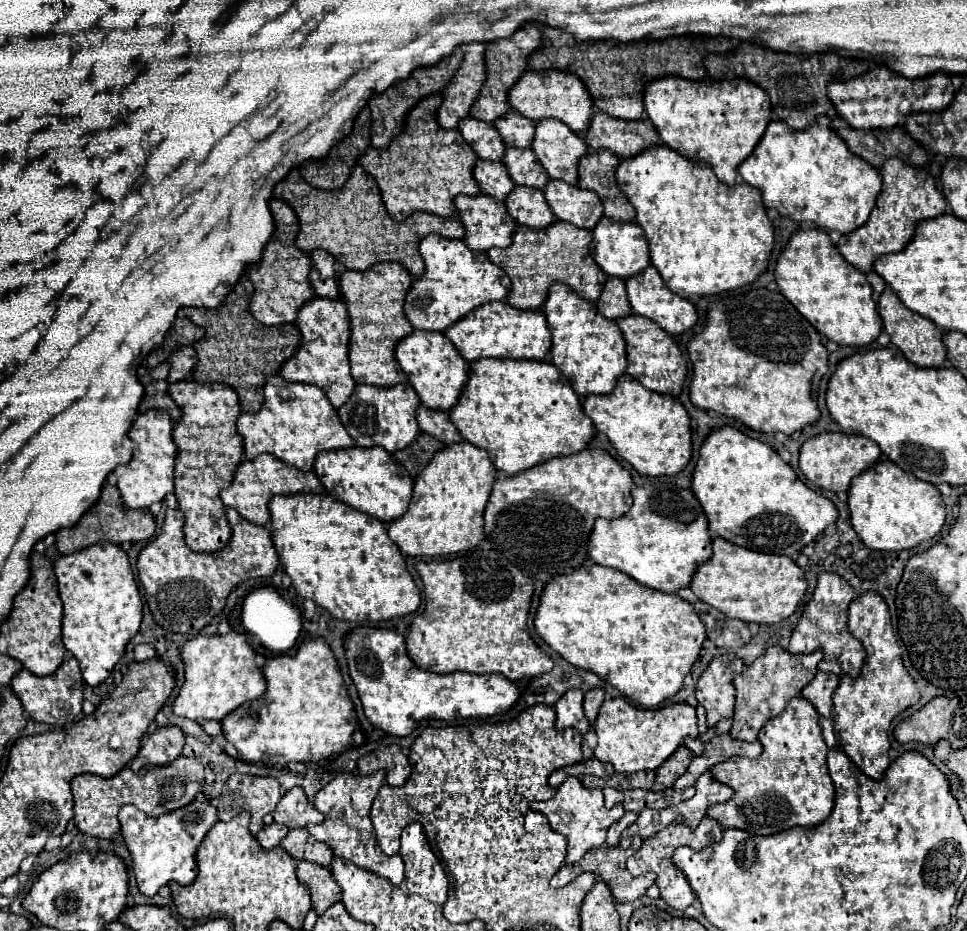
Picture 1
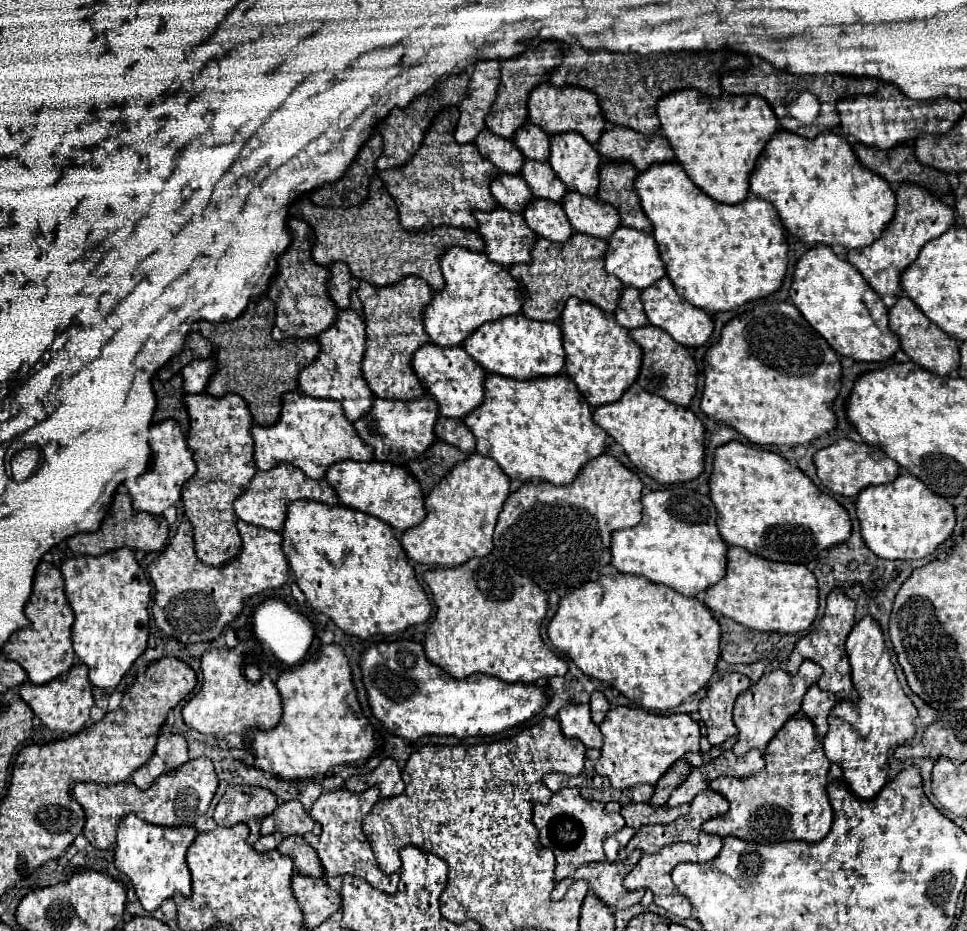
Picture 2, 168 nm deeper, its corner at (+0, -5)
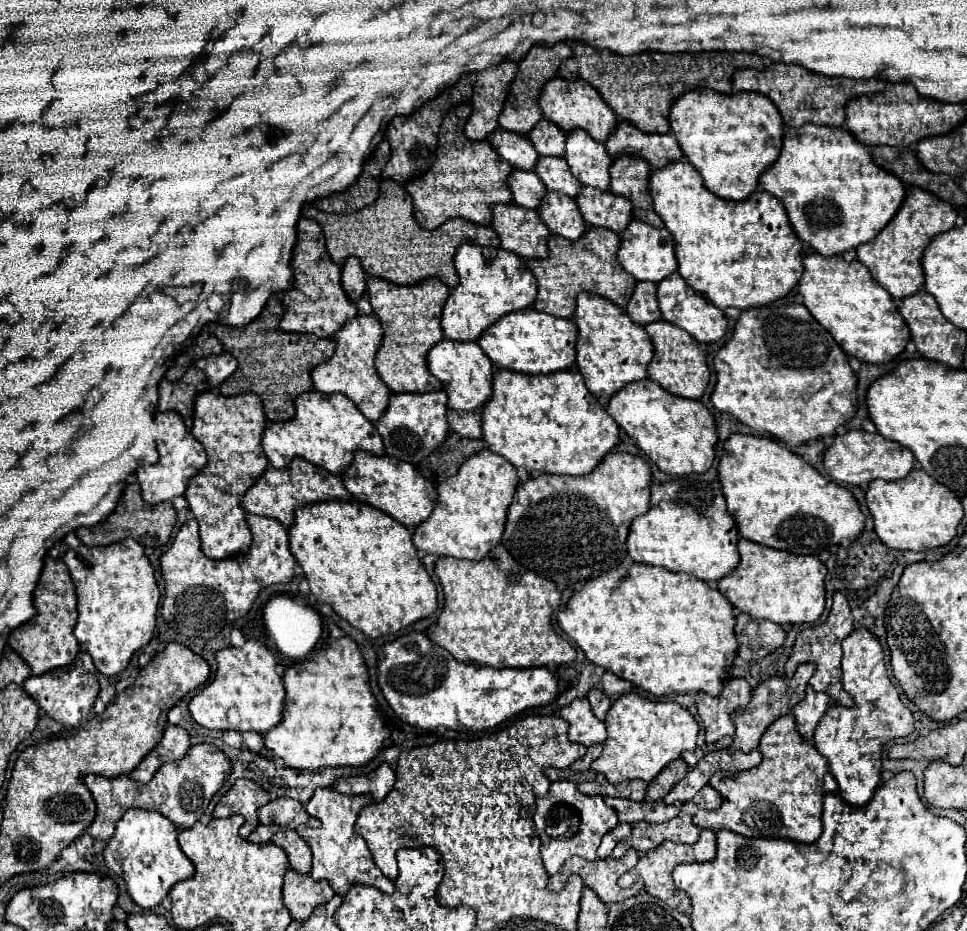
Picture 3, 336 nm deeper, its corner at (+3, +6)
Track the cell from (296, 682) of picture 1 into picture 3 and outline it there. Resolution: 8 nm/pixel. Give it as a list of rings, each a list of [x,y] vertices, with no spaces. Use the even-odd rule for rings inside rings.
[[[350,637],[334,641],[326,651],[326,661],[306,661],[306,667],[294,665],[286,669],[284,687],[284,719],[280,725],[276,725],[272,731],[264,735],[264,745],[272,755],[284,759],[288,767],[306,771],[316,771],[324,767],[362,767],[368,765],[380,753],[384,741],[390,737],[390,731],[376,709],[376,699],[370,689],[364,657]]]

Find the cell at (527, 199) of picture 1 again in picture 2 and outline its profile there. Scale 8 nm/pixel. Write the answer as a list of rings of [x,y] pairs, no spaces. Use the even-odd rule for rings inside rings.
[[[533,198],[523,210],[523,218],[537,236],[543,236],[551,242],[565,242],[573,232],[559,202]]]

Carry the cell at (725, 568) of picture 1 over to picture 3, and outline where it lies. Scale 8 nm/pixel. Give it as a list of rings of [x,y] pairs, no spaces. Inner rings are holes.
[[[740,539],[740,565],[718,581],[718,591],[742,613],[780,625],[814,623],[826,605],[826,565],[816,555],[794,555]]]

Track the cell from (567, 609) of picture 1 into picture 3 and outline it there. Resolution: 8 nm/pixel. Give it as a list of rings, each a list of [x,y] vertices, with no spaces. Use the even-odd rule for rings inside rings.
[[[642,563],[624,567],[628,568],[624,579],[602,575],[586,581],[586,587],[576,591],[568,605],[558,613],[560,629],[594,665],[612,671],[620,679],[626,679],[652,695],[660,697],[670,693],[702,691],[718,697],[738,651],[738,641],[734,637],[736,613],[730,601],[718,589],[712,589],[706,581],[692,575],[672,573],[668,569]]]

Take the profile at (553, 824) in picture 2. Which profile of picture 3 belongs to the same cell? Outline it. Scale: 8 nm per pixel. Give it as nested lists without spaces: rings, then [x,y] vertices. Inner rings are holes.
[[[554,781],[544,797],[536,797],[536,831],[542,839],[542,861],[548,875],[558,873],[566,859],[578,855],[586,861],[596,859],[600,839],[618,825],[618,815],[604,803],[600,795],[588,797],[576,789],[572,781]]]

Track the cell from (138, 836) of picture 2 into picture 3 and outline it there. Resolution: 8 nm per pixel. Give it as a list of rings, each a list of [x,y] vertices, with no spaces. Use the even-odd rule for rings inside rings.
[[[130,809],[116,825],[114,837],[104,849],[104,863],[110,871],[124,879],[132,901],[142,909],[152,909],[164,901],[168,891],[184,879],[194,875],[192,861],[178,847],[178,831],[174,825],[154,811]]]

